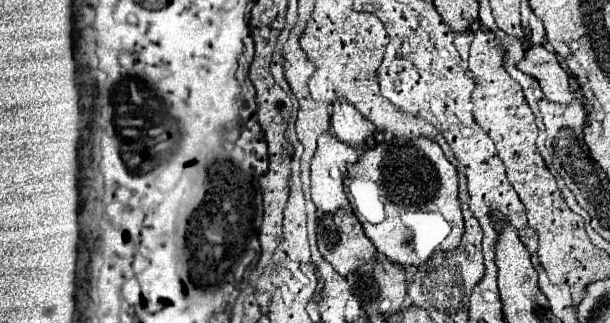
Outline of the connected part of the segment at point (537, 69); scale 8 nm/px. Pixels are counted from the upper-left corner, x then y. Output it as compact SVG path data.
M534 45L528 49L518 69L526 75L534 75L552 103L572 103L574 93L570 87L570 73L564 71L558 55L544 45Z

